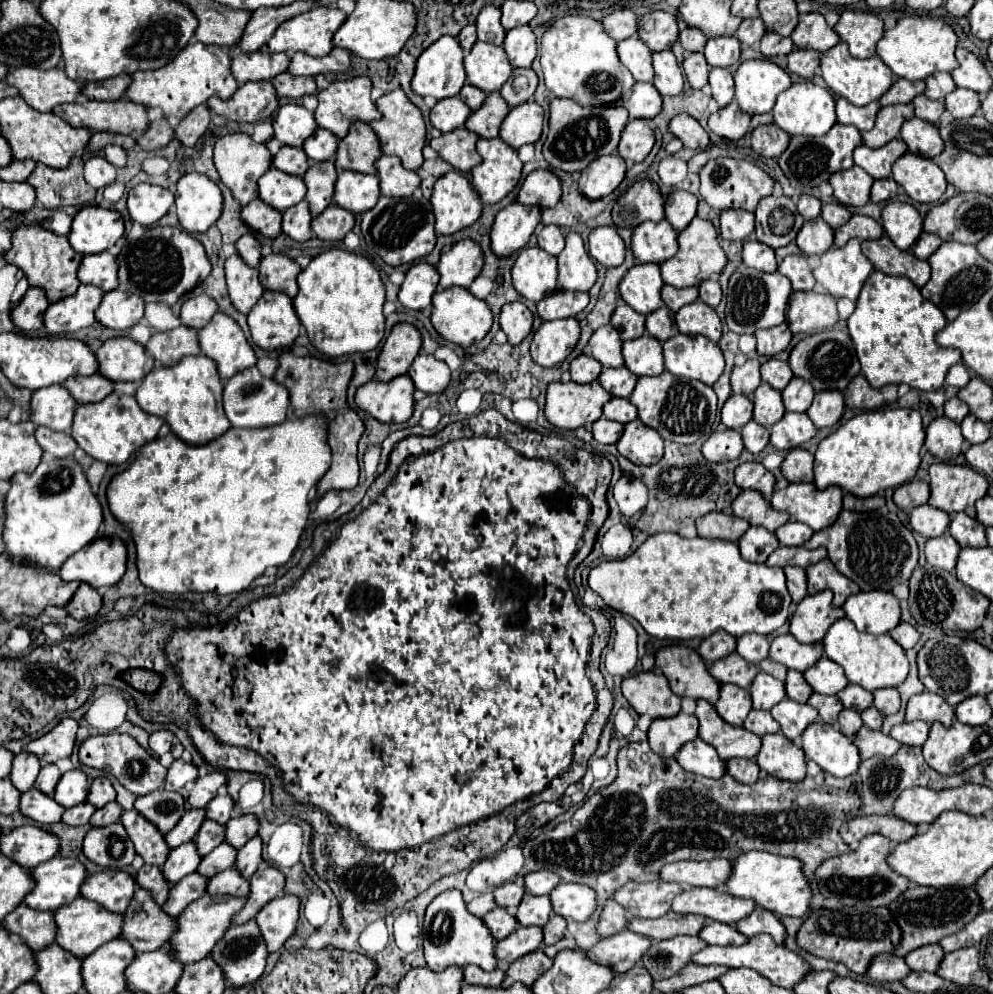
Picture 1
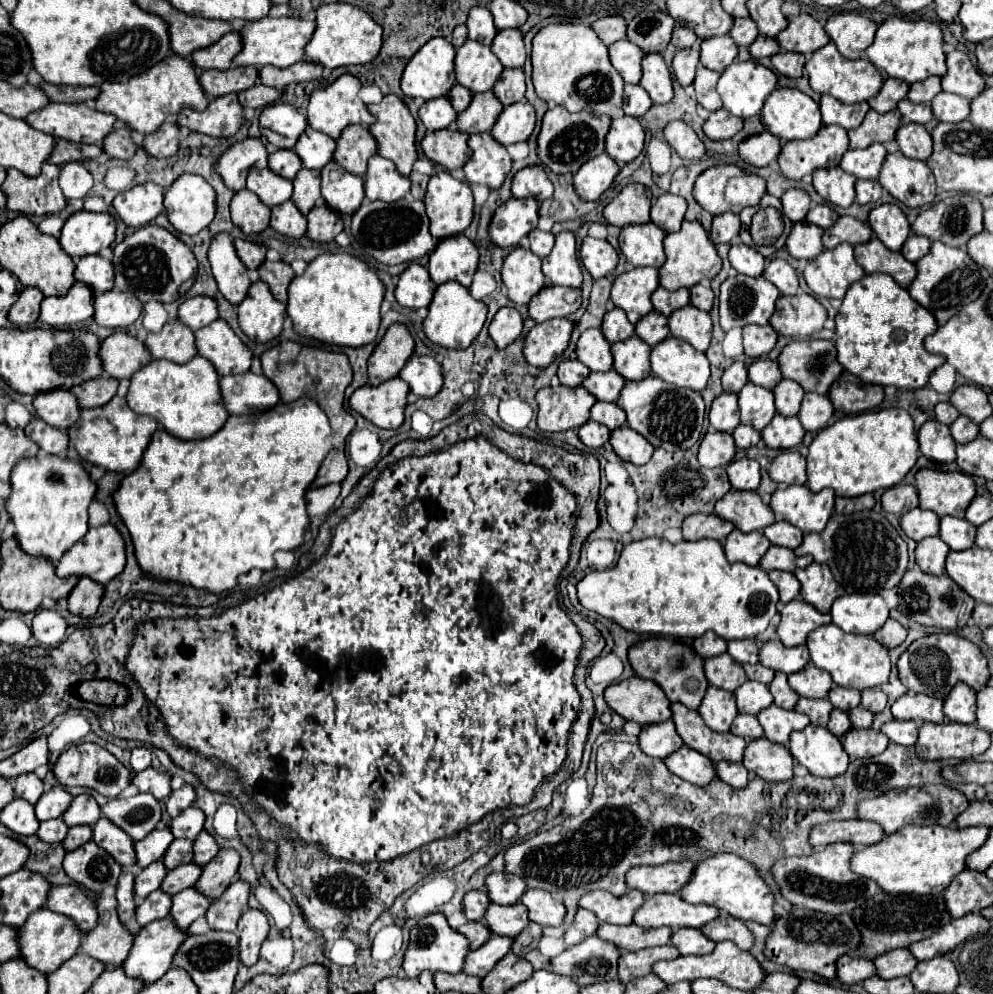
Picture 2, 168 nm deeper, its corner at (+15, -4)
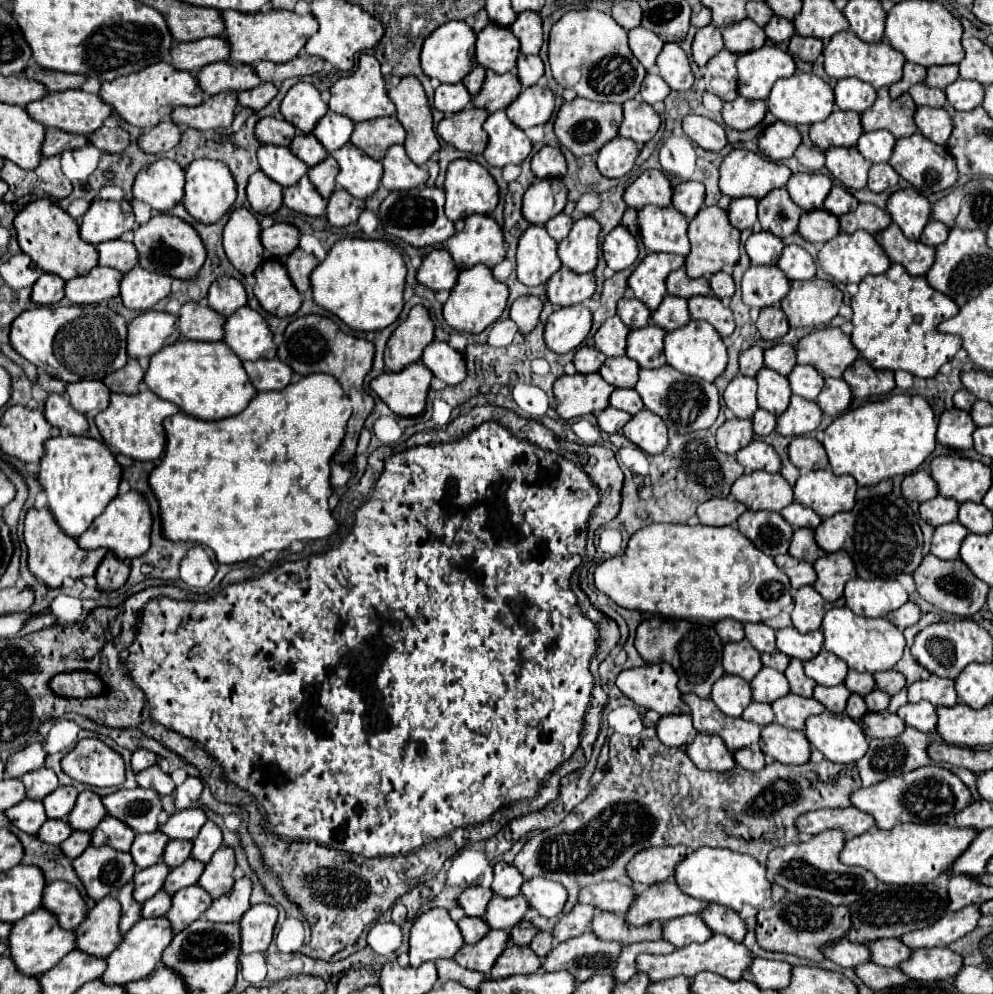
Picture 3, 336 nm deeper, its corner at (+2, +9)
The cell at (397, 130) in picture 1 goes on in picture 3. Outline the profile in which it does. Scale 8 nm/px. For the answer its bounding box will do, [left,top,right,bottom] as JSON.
[389,76,439,166]

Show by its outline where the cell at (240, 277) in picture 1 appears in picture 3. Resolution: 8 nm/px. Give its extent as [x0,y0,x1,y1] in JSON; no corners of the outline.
[223,208,265,276]

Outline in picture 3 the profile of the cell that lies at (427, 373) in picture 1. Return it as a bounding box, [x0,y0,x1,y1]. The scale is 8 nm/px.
[421,342,467,384]

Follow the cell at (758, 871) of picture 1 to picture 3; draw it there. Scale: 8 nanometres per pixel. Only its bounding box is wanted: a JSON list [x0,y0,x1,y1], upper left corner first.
[675,848,771,910]

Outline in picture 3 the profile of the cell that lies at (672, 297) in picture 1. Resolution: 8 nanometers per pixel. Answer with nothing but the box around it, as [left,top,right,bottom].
[667,268,709,298]

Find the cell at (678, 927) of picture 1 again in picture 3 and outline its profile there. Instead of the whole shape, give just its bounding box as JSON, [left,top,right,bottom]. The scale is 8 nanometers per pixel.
[591,912,663,946]

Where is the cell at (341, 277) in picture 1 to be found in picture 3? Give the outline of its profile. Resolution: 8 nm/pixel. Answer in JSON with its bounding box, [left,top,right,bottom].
[311,238,405,332]

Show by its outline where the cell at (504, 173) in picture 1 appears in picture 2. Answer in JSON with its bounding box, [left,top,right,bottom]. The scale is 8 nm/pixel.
[464,131,512,189]

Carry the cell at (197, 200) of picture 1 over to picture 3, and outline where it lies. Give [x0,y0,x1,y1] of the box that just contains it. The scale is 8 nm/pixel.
[183,160,237,224]

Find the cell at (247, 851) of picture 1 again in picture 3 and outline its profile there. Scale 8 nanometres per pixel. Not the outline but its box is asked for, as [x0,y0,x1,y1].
[199,846,235,898]

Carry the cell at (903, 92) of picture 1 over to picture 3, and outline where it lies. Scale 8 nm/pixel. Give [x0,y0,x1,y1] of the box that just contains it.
[889,62,927,98]

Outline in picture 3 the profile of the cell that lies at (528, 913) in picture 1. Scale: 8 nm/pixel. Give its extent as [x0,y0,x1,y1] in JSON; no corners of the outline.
[487,894,529,930]

